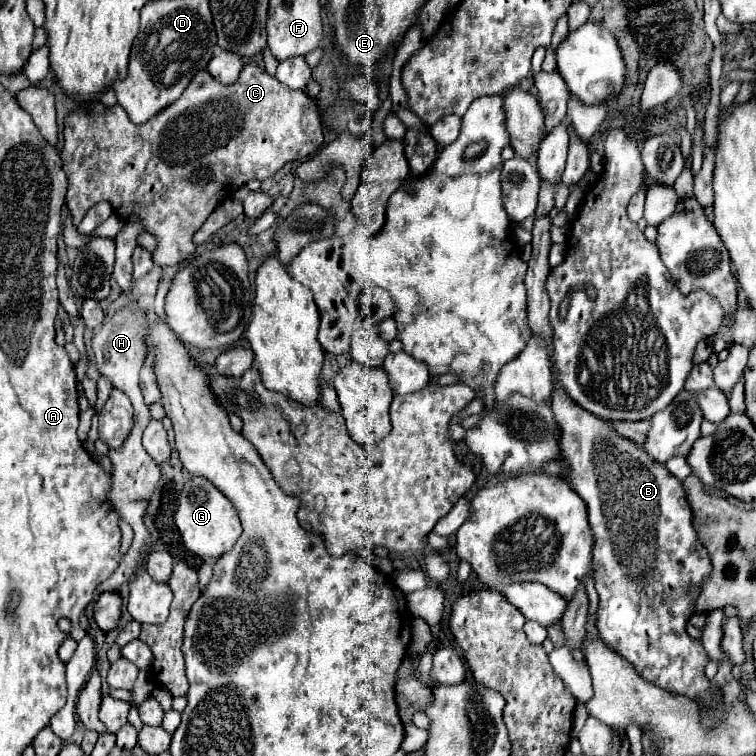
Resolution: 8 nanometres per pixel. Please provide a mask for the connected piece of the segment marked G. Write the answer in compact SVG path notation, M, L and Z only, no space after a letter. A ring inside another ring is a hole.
M193 476L189 482L183 484L175 524L183 536L185 546L201 558L219 558L221 554L229 552L241 536L241 522L233 502L223 492L219 492L207 478L201 476Z

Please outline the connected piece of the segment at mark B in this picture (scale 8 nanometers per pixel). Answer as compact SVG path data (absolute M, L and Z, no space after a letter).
M553 378L553 384L555 390L551 396L551 406L563 430L563 460L571 466L567 480L587 504L589 524L595 538L593 576L595 590L599 594L599 638L611 650L627 658L635 666L637 674L647 682L653 682L673 694L695 698L709 686L703 672L709 656L705 654L701 642L693 640L685 632L685 624L693 616L693 606L701 592L703 580L709 576L711 562L693 530L693 514L685 500L685 490L681 482L671 476L663 464L653 462L641 446L619 436L611 424L577 406L565 394L557 378Z

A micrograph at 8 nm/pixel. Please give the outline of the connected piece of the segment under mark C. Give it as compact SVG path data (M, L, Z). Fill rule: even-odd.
M251 62L243 66L233 86L221 86L207 70L201 70L177 102L145 124L133 124L119 104L107 108L101 102L97 102L91 112L81 108L67 116L65 146L61 150L63 170L69 178L65 204L77 226L91 206L107 200L123 222L141 222L145 232L155 236L157 246L151 256L157 266L177 266L195 252L197 244L193 242L193 234L219 202L227 200L251 178L265 180L275 176L289 162L307 160L319 150L321 142L323 130L315 100L303 90L287 88Z

